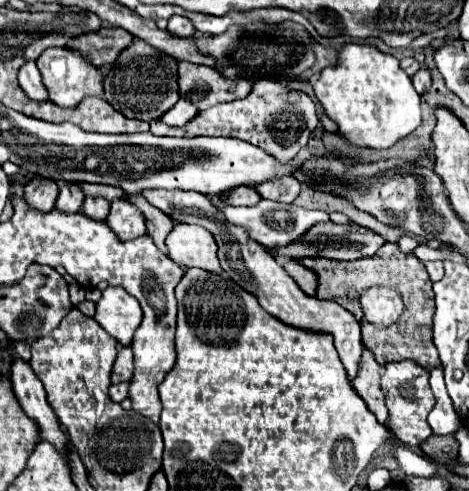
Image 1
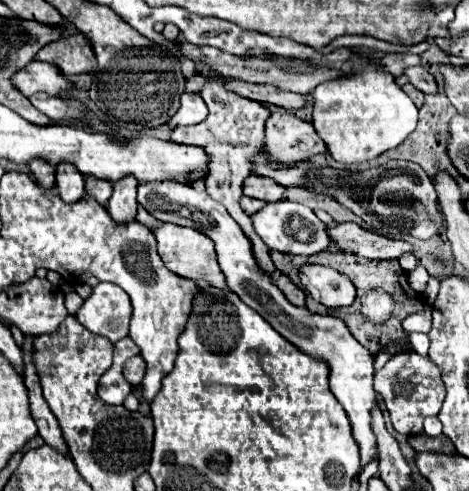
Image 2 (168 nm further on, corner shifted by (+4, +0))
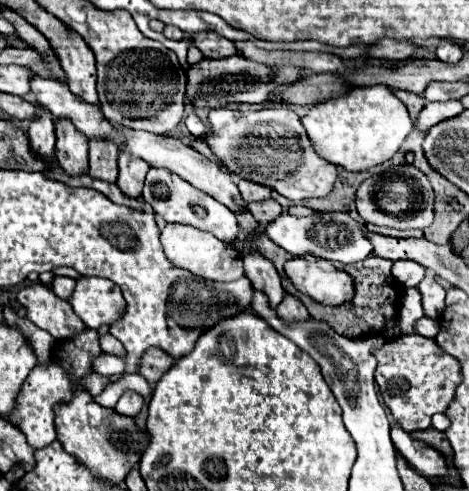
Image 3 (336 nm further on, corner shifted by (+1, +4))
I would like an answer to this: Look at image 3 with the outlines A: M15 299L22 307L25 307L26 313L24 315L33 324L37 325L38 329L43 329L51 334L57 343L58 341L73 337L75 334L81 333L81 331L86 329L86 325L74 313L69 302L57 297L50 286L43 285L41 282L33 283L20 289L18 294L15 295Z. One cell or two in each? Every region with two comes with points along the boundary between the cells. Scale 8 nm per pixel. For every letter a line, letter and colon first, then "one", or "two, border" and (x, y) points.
A: one

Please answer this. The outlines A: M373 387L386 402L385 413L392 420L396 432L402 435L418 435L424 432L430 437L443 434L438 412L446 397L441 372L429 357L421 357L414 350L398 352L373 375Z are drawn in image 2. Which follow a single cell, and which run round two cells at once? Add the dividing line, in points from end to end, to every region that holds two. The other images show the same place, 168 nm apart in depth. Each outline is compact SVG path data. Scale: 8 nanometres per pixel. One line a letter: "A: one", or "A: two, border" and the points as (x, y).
A: two, border (437, 416), (428, 415), (423, 420), (423, 431)

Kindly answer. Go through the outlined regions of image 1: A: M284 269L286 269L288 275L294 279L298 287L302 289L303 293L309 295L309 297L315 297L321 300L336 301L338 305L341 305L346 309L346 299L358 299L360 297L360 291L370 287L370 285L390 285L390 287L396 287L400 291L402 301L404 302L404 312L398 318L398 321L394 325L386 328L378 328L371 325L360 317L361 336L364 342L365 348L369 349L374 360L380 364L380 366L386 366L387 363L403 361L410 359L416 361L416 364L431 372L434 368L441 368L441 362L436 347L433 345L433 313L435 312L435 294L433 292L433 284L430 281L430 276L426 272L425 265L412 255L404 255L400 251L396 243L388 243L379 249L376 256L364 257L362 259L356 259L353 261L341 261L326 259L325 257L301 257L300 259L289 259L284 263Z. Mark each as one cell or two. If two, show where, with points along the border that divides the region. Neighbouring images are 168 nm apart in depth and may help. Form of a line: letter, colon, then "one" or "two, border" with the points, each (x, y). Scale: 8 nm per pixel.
A: two, border (297, 259), (315, 274), (317, 280), (315, 295)

